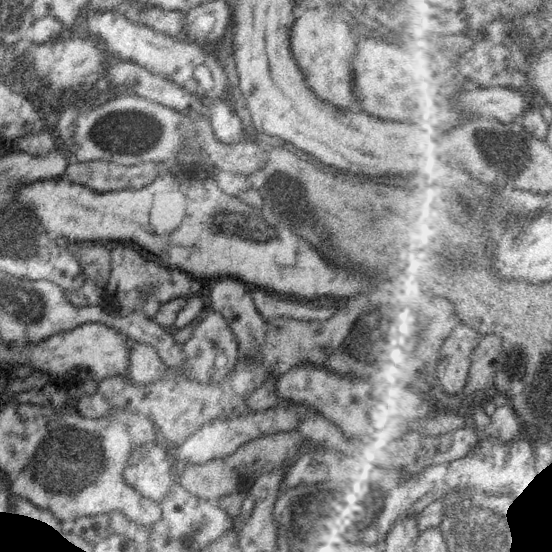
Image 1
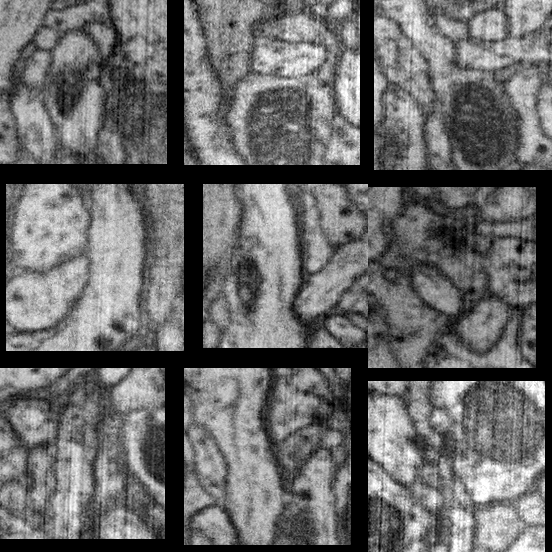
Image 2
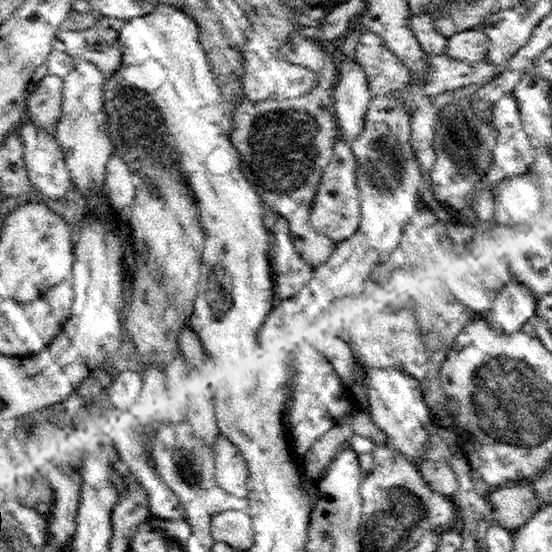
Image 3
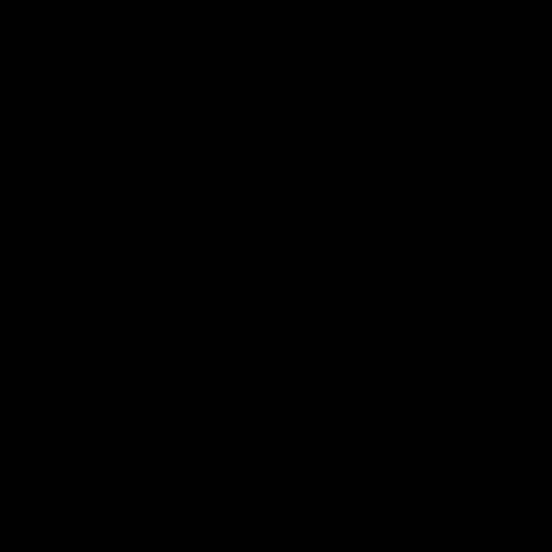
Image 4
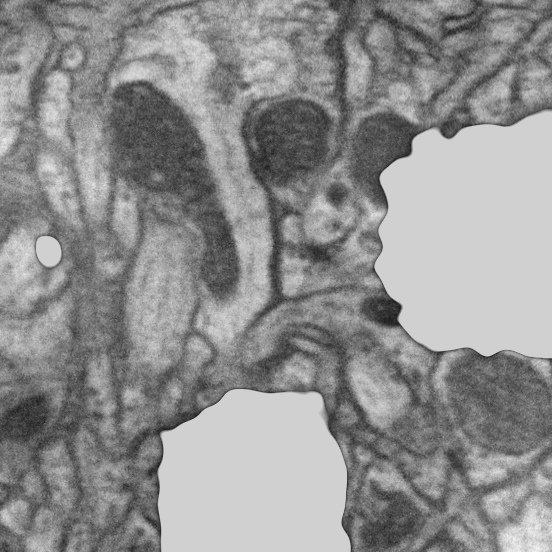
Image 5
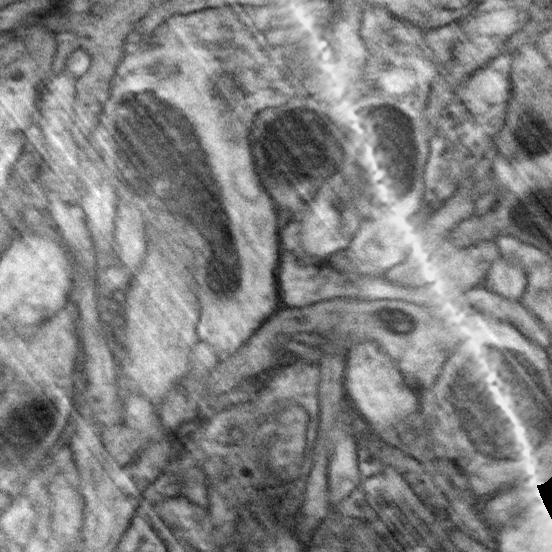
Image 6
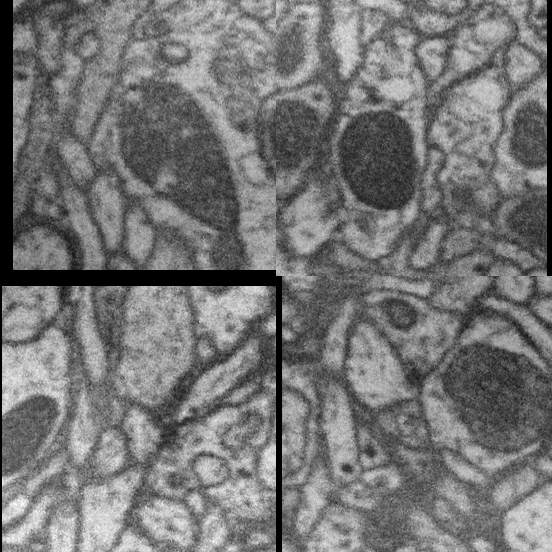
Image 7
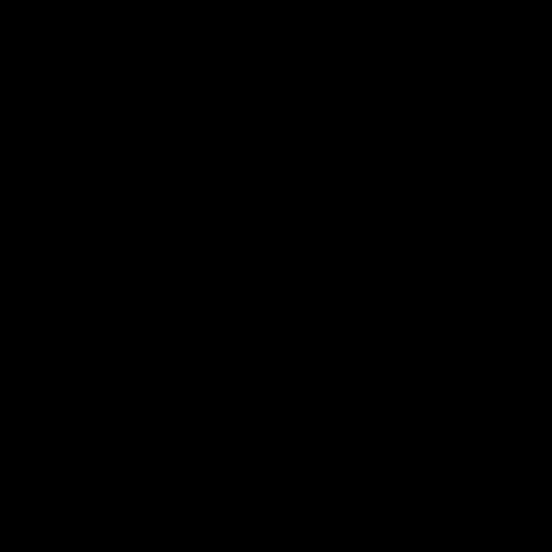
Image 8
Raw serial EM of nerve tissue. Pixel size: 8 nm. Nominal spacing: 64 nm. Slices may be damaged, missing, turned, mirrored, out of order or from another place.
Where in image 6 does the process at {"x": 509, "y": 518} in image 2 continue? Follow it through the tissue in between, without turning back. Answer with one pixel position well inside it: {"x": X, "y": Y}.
{"x": 507, "y": 507}

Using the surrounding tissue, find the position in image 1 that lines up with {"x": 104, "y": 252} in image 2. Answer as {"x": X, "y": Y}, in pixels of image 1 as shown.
{"x": 341, "y": 119}

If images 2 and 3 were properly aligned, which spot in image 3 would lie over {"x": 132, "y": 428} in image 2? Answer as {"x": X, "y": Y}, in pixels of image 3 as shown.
{"x": 158, "y": 436}

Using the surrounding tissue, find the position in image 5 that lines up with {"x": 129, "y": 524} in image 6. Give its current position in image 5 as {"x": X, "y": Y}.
{"x": 125, "y": 516}

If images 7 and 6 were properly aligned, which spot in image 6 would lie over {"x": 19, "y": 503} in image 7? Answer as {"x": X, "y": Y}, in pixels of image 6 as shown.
{"x": 22, "y": 501}

